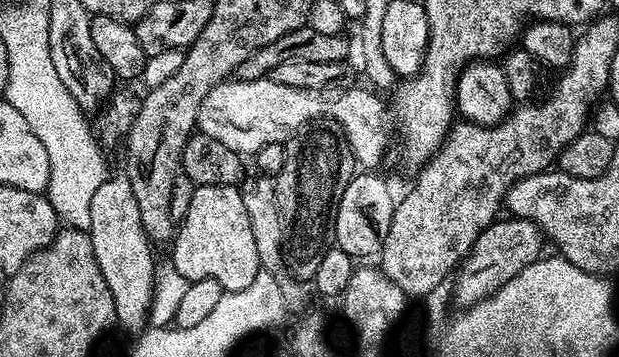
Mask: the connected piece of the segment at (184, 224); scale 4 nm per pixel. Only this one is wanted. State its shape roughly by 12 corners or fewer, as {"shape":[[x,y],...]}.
{"shape":[[237,186],[196,187],[171,263],[247,288],[263,269]]}

